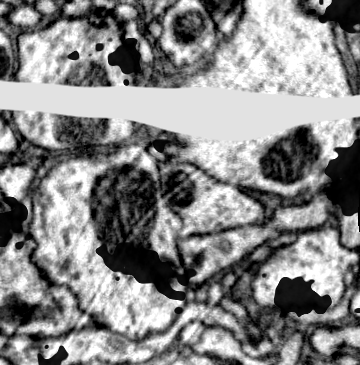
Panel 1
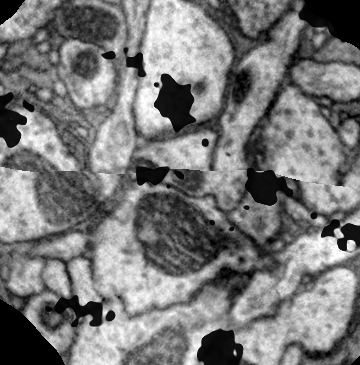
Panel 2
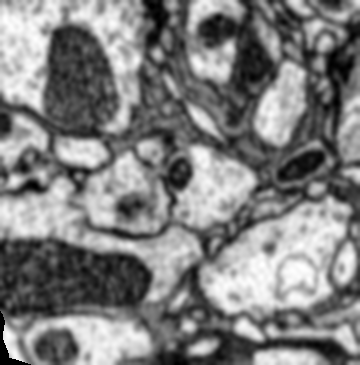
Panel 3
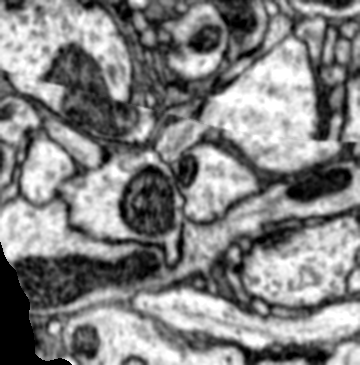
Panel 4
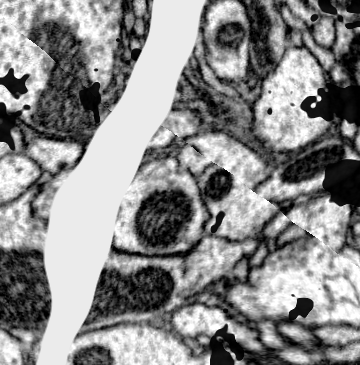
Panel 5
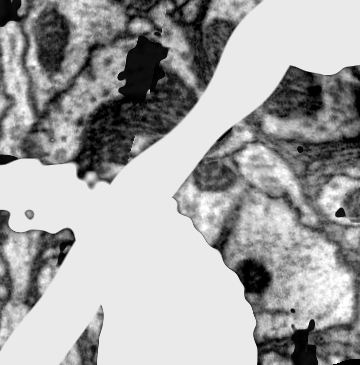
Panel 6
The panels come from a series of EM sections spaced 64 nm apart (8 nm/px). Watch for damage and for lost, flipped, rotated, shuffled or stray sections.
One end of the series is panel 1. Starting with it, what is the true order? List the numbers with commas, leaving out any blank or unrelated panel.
1, 6, 2, 4, 5, 3

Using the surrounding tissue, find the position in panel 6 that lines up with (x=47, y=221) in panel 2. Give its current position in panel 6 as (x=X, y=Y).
(x=219, y=13)

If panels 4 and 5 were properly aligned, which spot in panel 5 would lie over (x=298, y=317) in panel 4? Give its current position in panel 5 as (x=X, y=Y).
(x=337, y=335)

